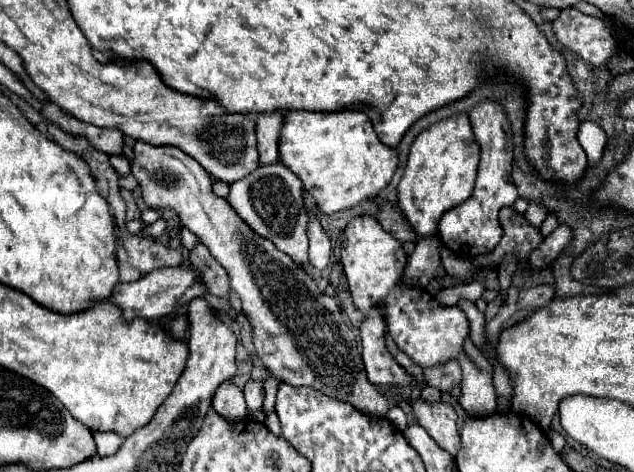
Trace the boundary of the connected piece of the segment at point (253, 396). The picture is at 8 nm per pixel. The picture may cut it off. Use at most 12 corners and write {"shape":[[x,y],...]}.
{"shape":[[248,380],[244,388],[248,412],[262,410],[262,382]]}

